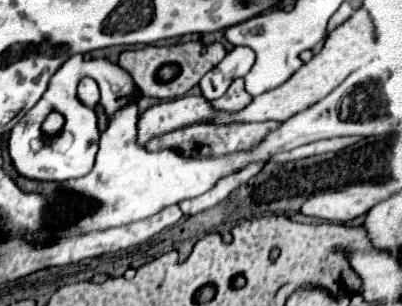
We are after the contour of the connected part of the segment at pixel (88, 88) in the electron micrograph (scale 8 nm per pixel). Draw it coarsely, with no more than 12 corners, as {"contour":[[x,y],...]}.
{"contour":[[93,78],[79,82],[79,100],[97,110],[100,91]]}

